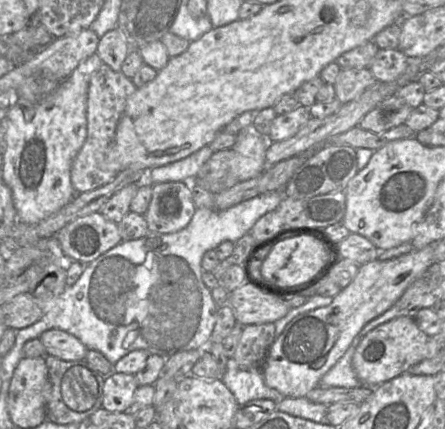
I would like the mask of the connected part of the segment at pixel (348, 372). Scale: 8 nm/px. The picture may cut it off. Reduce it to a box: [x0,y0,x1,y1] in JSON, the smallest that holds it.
[319,334,366,388]

